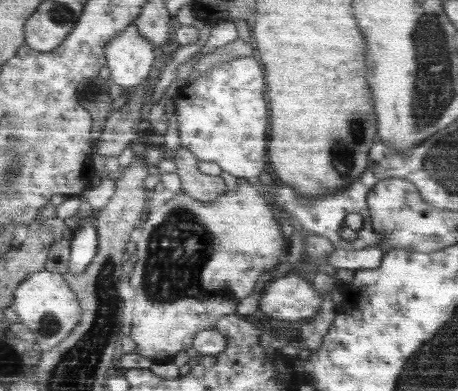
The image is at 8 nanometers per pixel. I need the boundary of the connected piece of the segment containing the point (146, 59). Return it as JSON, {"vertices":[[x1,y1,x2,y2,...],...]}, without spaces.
{"vertices":[[130,23,118,36,106,46,106,55,108,55,108,66,113,75,111,83,116,92,126,93,135,86,140,86,142,81,146,79,146,75,150,73,154,61,156,61,156,53,154,53,154,44,150,40,146,40,140,32,136,24]]}

